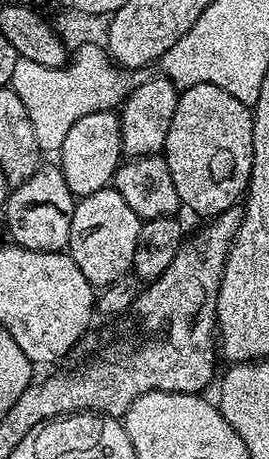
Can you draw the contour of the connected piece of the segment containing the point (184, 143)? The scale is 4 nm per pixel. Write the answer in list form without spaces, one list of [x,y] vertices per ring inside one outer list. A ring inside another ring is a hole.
[[[197,84],[191,88],[181,89],[178,101],[176,102],[176,114],[172,114],[172,126],[168,126],[168,138],[166,139],[166,147],[164,155],[168,162],[168,174],[172,174],[172,182],[176,185],[176,194],[178,195],[178,203],[183,209],[191,208],[198,216],[206,216],[202,218],[213,218],[219,216],[224,210],[228,210],[233,204],[239,203],[243,199],[246,187],[250,181],[252,174],[252,111],[247,105],[236,102],[236,98],[232,98],[232,94],[228,94],[228,90],[220,90],[220,86],[212,86],[211,84]]]

